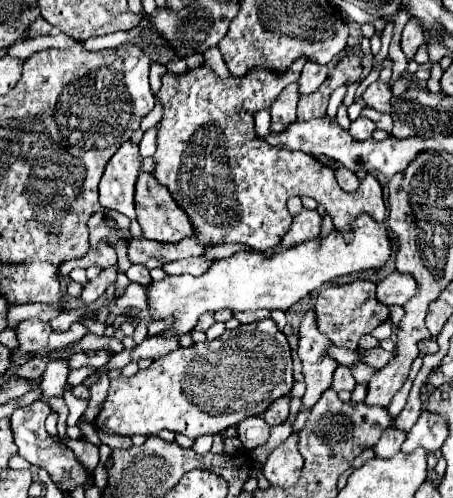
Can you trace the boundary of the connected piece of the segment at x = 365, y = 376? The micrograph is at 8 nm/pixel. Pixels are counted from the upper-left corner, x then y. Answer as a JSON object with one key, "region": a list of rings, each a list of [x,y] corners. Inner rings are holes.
{"region":[[[356,364],[356,366],[350,366],[350,370],[352,370],[352,376],[358,384],[368,384],[370,376],[374,376],[374,372],[378,372],[376,368],[372,368],[368,364]]]}

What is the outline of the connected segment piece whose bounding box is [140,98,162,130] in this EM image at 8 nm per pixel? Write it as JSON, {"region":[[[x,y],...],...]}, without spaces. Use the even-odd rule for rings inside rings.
{"region":[[[156,98],[156,106],[152,108],[152,112],[142,120],[142,130],[148,130],[150,126],[154,126],[158,120],[162,118],[162,102],[160,102],[160,98]]]}

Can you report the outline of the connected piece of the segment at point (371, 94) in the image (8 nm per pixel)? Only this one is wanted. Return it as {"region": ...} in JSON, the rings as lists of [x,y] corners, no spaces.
{"region":[[[382,80],[372,82],[372,84],[364,90],[362,98],[364,98],[364,102],[366,102],[370,108],[374,108],[374,110],[378,110],[378,112],[382,112],[382,114],[392,114],[392,106],[390,106],[392,92],[390,92],[388,84],[384,84]]]}

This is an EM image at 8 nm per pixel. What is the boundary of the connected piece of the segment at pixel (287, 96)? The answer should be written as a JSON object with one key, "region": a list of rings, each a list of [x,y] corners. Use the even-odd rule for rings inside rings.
{"region":[[[288,84],[280,96],[276,98],[276,102],[270,108],[272,114],[272,132],[280,132],[284,130],[290,122],[296,122],[296,106],[298,106],[298,84]]]}

